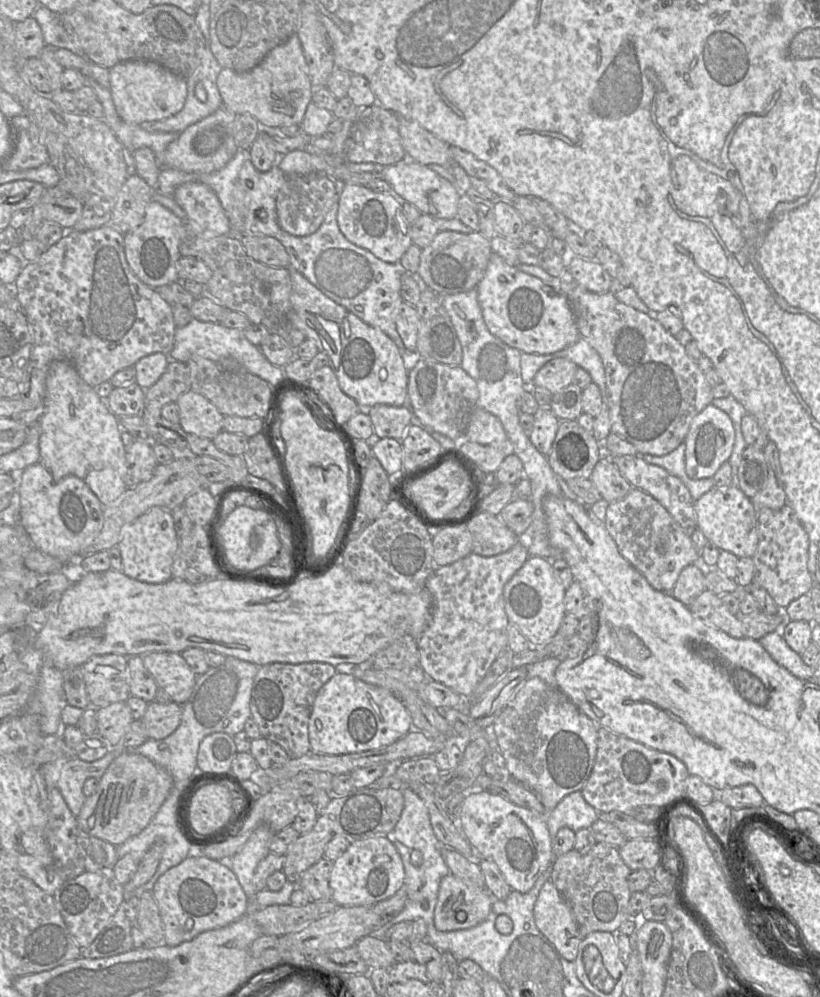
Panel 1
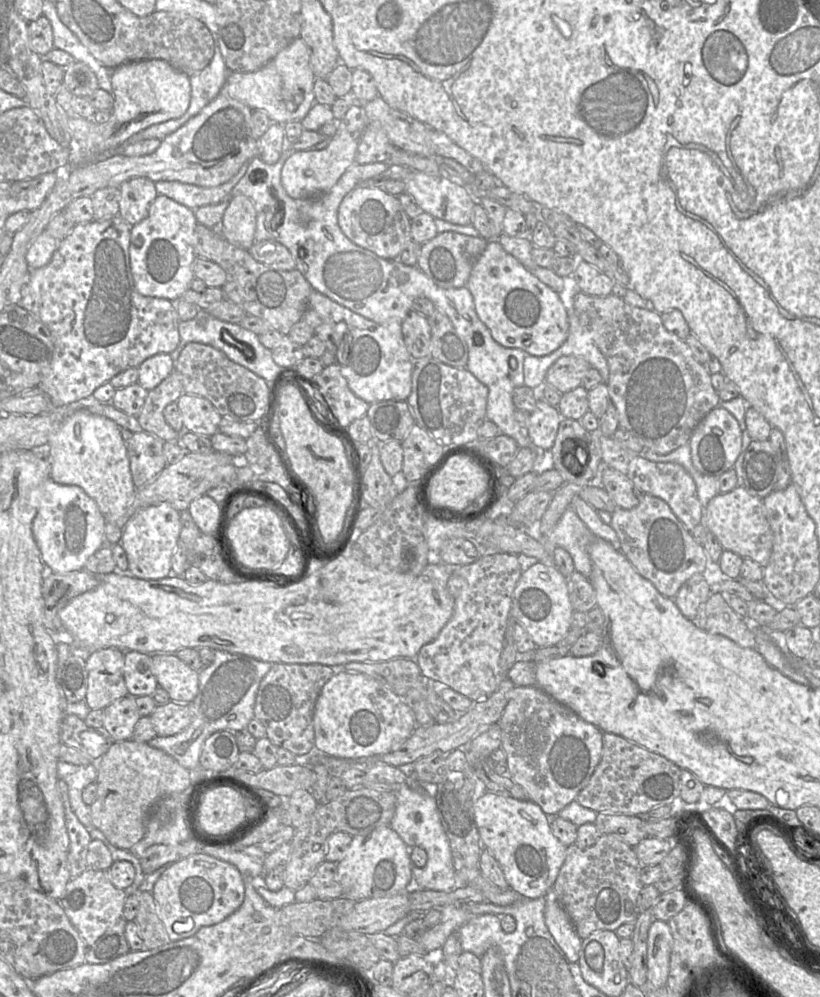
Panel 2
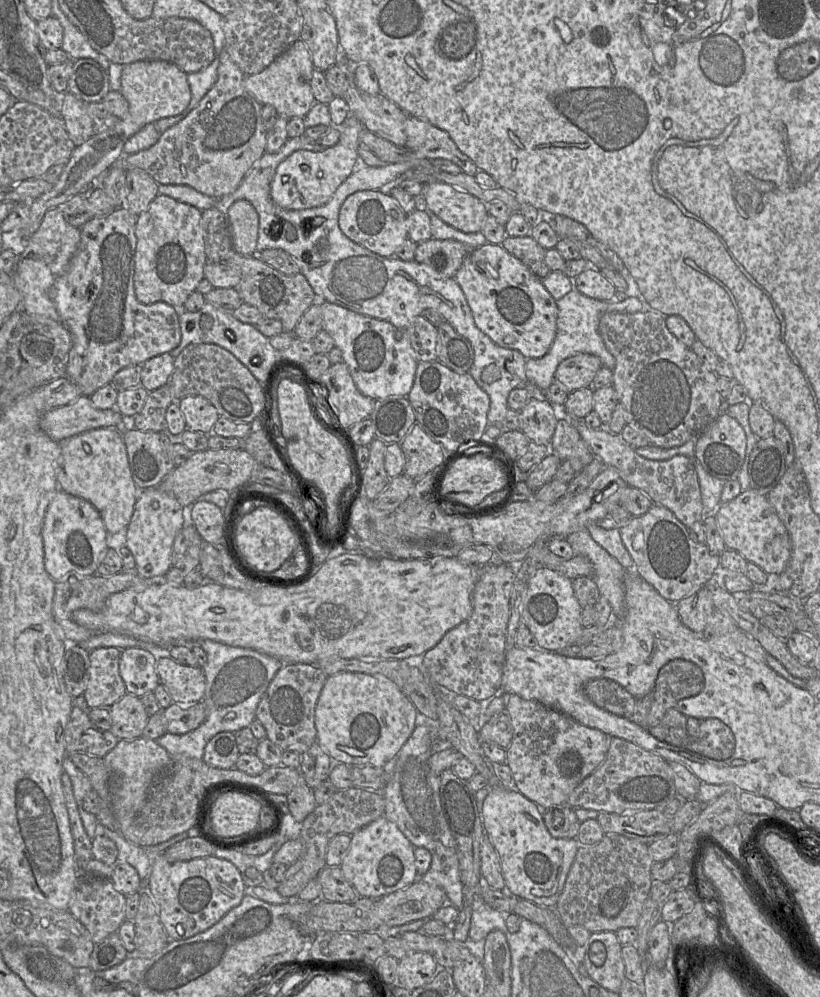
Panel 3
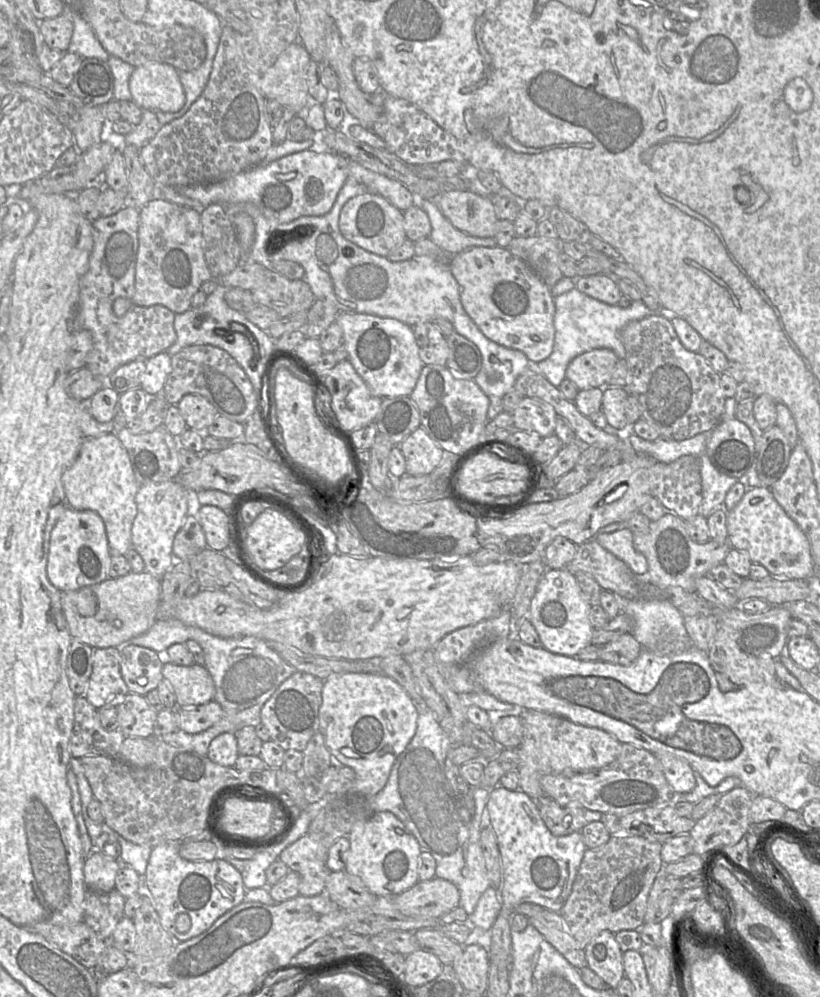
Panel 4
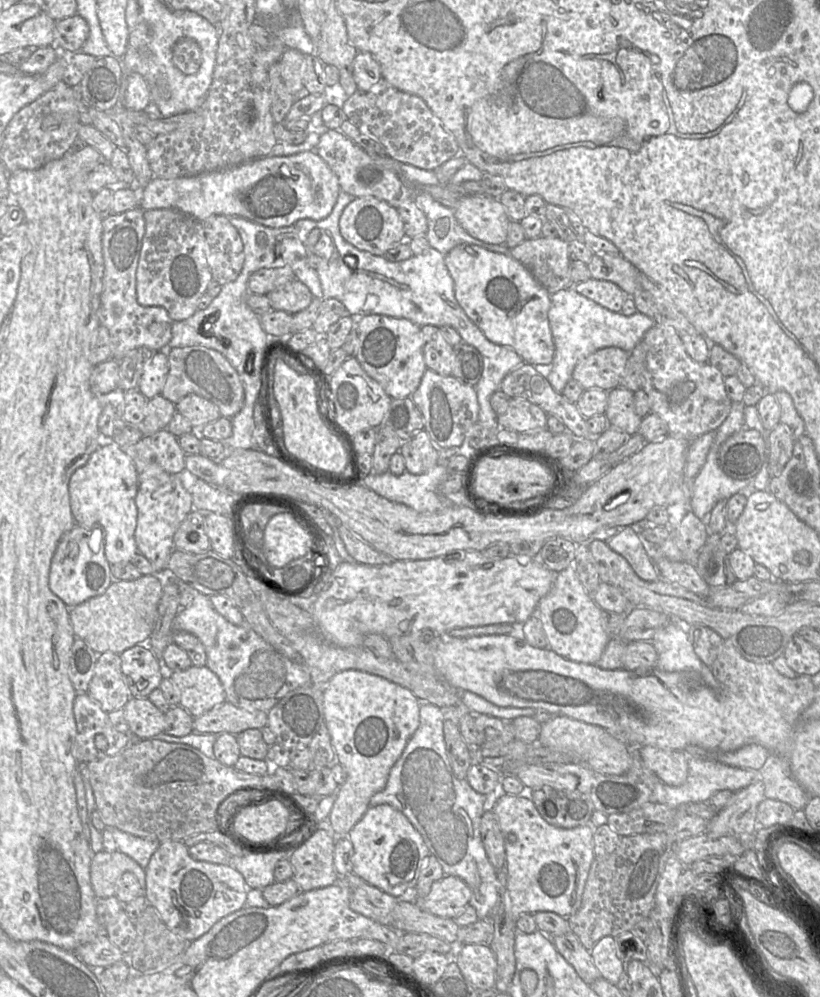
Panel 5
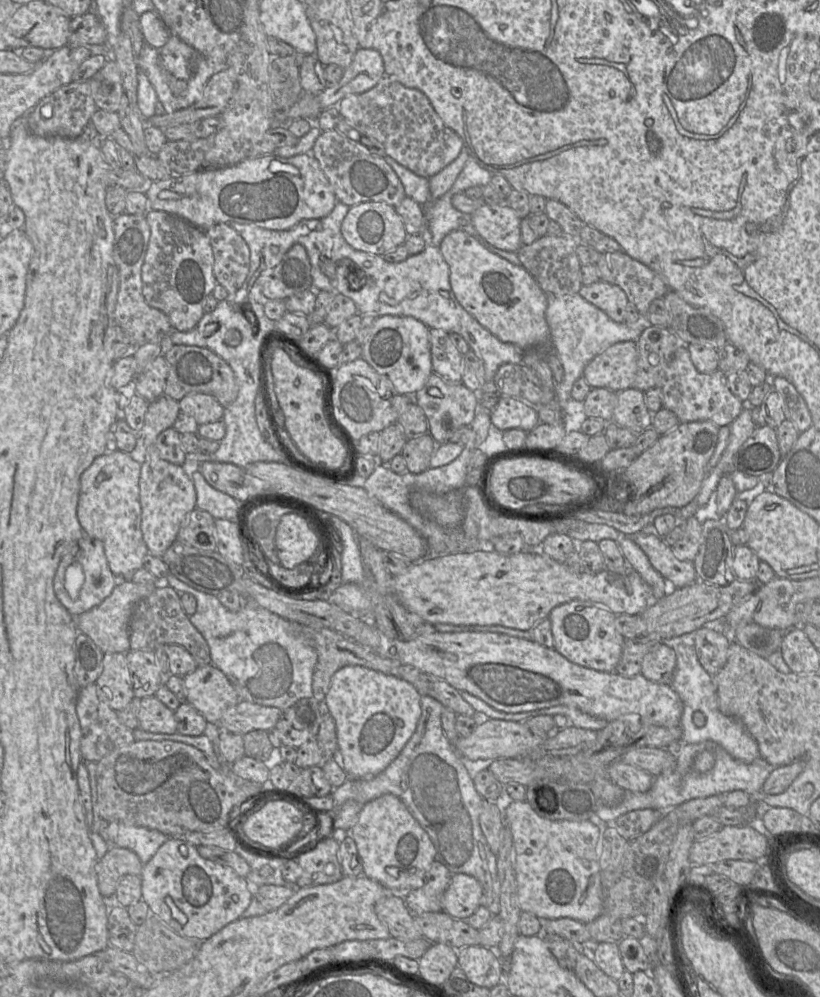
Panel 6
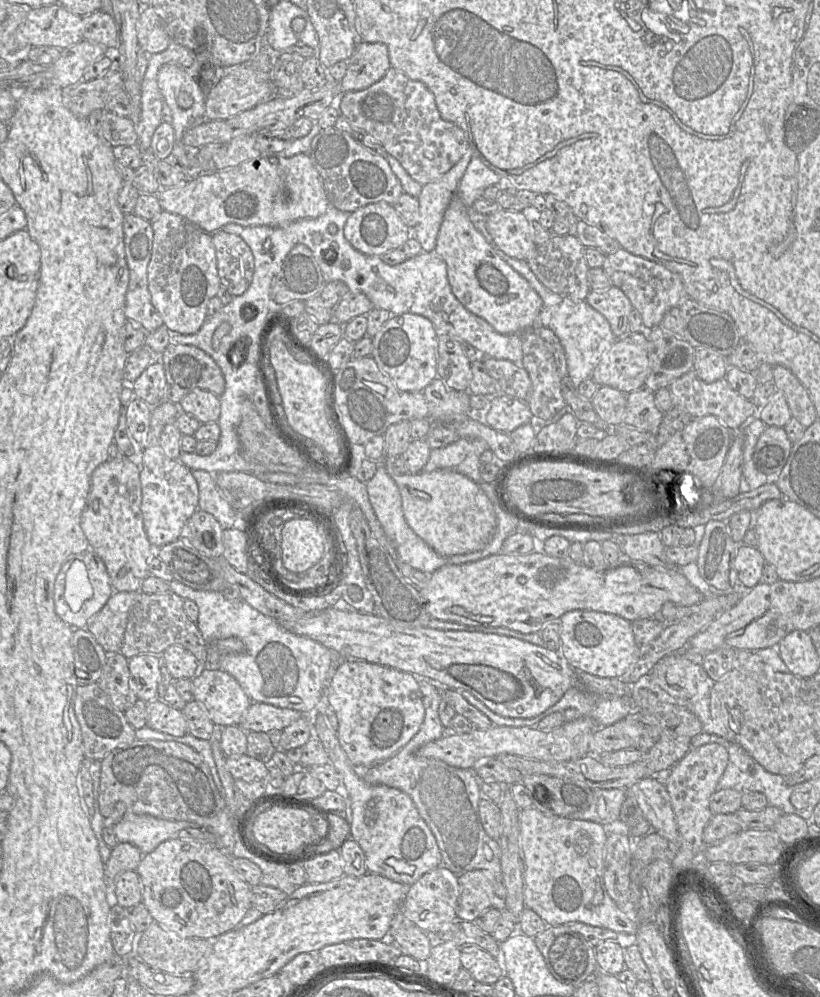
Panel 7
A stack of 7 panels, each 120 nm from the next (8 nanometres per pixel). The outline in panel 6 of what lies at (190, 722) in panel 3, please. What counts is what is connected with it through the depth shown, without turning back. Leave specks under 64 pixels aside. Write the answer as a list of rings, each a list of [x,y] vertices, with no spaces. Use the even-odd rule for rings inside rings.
[[[240,700],[229,708],[218,722],[220,730],[245,735],[253,730],[269,730],[274,728],[282,715],[277,707],[264,706],[246,700]]]

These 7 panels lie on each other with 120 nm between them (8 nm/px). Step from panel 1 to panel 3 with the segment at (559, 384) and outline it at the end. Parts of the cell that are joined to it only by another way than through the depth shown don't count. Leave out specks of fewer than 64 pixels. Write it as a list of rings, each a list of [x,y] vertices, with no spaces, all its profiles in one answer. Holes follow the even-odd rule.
[[[576,354],[558,365],[554,381],[571,393],[580,388],[589,387],[602,367],[602,362],[598,357],[590,354]]]

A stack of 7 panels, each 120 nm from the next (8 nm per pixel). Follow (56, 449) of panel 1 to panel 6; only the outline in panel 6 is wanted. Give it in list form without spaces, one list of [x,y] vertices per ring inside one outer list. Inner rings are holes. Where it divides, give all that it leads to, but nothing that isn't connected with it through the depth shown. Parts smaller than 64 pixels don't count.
[[[117,449],[95,458],[80,477],[78,521],[84,534],[103,542],[109,568],[120,580],[130,581],[131,575],[143,567],[143,559],[149,553],[141,530],[140,472],[141,464],[131,458],[128,453]]]

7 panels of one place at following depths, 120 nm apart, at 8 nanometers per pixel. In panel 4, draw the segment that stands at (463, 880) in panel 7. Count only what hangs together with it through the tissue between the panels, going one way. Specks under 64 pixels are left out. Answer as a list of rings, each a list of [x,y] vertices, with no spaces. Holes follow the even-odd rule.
[[[434,877],[418,881],[394,897],[397,909],[407,916],[441,918],[459,907],[460,892],[452,882]]]

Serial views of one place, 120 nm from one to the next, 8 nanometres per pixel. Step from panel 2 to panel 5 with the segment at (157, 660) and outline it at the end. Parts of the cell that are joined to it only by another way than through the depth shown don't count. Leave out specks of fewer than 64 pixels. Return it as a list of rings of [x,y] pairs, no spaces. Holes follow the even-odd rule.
[[[206,665],[173,671],[170,678],[179,691],[179,705],[193,718],[226,701],[220,679]]]

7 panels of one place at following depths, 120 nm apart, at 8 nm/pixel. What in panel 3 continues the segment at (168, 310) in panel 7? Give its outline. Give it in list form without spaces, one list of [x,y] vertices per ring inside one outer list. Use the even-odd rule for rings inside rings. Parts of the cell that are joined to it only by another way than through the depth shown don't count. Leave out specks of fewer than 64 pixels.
[[[159,193],[148,208],[138,215],[135,235],[134,290],[137,300],[146,305],[163,301],[175,308],[183,308],[186,299],[204,279],[204,267],[208,262],[202,236],[201,210]]]

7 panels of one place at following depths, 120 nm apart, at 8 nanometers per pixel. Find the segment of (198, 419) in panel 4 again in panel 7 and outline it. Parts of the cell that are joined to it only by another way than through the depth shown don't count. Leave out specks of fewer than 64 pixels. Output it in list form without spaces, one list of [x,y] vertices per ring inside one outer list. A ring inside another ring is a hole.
[[[193,390],[178,404],[181,412],[195,417],[201,424],[217,422],[221,405],[220,398],[206,390]]]

